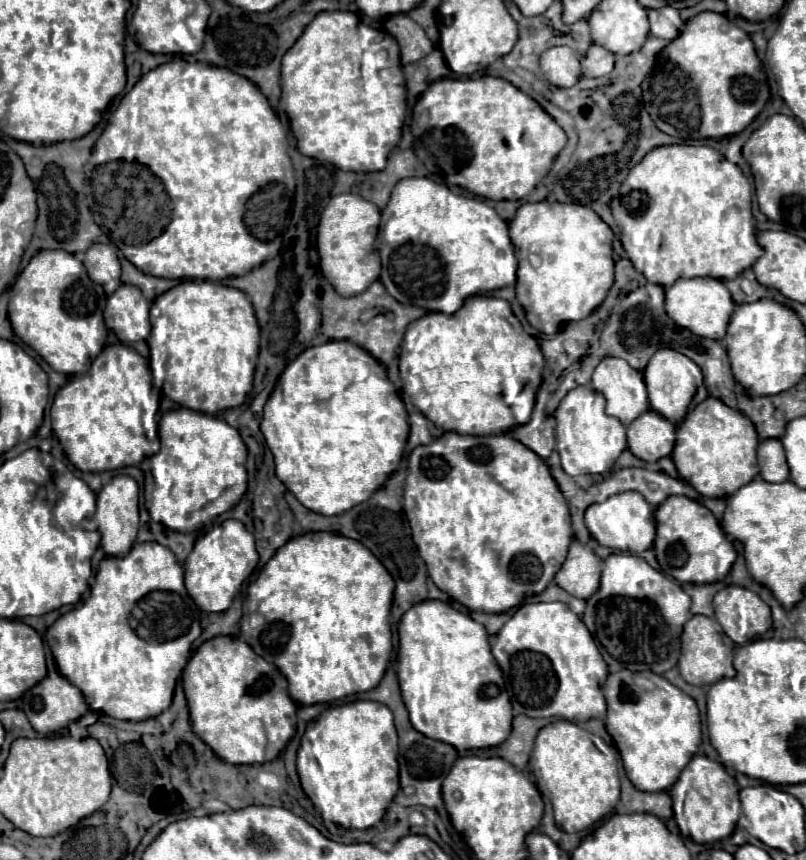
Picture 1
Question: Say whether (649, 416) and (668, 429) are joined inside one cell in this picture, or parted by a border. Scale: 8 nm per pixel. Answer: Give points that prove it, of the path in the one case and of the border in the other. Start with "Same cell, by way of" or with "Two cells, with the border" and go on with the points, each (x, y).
Same cell, by way of (658, 425)

